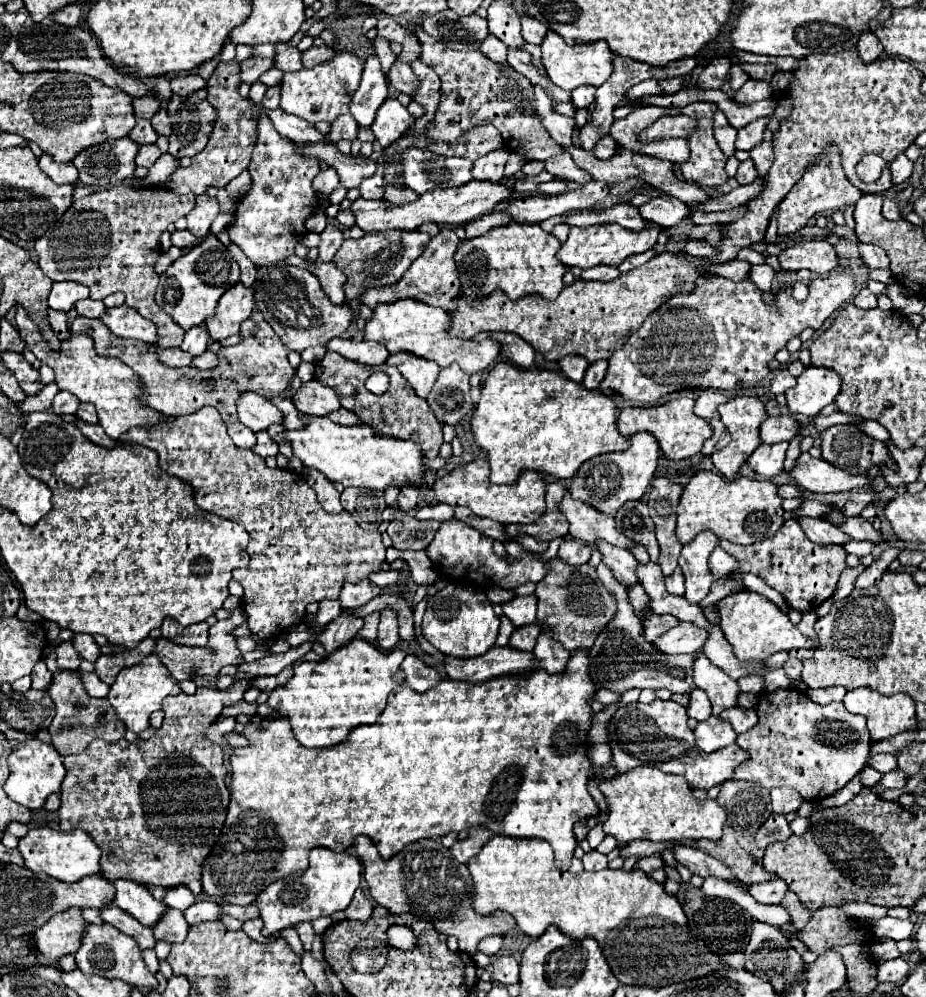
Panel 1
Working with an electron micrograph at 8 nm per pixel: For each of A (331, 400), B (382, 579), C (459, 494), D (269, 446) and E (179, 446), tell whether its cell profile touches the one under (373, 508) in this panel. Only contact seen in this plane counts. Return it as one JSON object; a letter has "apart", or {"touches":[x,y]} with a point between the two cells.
{"A":"apart","B":"apart","C":"apart","D":"apart","E":{"touches":[352,517]}}

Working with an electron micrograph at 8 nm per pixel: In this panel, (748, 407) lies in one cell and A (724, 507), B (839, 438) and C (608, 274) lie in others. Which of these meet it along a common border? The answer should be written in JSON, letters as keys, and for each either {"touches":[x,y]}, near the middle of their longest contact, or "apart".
{"A":{"touches":[725,477]},"B":"apart","C":"apart"}

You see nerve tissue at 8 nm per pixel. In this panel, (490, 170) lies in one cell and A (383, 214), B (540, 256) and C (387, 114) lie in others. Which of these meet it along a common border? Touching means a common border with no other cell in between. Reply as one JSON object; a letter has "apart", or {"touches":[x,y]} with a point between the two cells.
{"A":{"touches":[487,180]},"B":"apart","C":"apart"}

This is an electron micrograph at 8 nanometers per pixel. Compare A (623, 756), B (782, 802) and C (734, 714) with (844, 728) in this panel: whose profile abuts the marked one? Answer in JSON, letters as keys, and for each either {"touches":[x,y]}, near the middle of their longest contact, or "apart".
{"A":{"touches":[743,761]},"B":{"touches":[791,788]},"C":{"touches":[753,725]}}

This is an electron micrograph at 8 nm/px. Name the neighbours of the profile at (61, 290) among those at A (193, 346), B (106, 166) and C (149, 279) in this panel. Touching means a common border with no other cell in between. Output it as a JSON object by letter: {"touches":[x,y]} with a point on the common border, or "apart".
{"A":"apart","B":"apart","C":{"touches":[75,281]}}

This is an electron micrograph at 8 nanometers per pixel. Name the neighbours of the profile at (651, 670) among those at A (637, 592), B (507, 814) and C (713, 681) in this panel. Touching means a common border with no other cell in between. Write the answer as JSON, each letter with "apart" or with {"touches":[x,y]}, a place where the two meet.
{"A":{"touches":[630,602]},"B":{"touches":[588,668]},"C":{"touches":[692,671]}}

